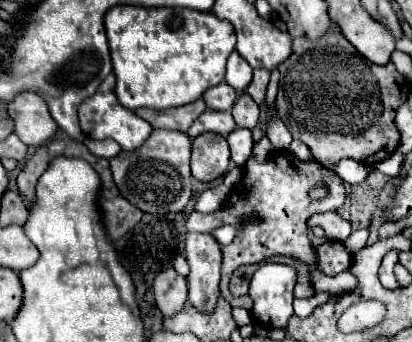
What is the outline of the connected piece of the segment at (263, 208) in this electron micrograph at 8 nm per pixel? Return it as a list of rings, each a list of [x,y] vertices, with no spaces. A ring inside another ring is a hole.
[[[281,153],[275,159],[261,163],[261,165],[257,165],[253,159],[247,161],[243,179],[241,179],[239,187],[235,187],[231,191],[229,203],[223,209],[209,213],[209,215],[201,215],[201,213],[193,211],[185,223],[185,229],[191,232],[210,233],[215,227],[221,227],[227,223],[243,225],[243,231],[233,239],[233,243],[223,247],[221,295],[233,307],[243,307],[243,309],[250,310],[253,302],[248,294],[235,298],[229,291],[229,279],[231,279],[233,271],[245,263],[261,263],[261,261],[269,259],[271,255],[293,255],[293,257],[309,263],[313,269],[315,251],[309,245],[307,219],[313,213],[335,211],[343,205],[343,201],[345,201],[345,187],[337,177],[333,177],[333,173],[329,173],[325,167],[321,167],[315,161],[303,163],[291,153]],[[319,183],[323,183],[327,187],[327,197],[315,201],[309,197],[309,191],[313,187],[317,187]],[[241,215],[257,215],[259,221],[253,225],[245,225],[241,221]]]

